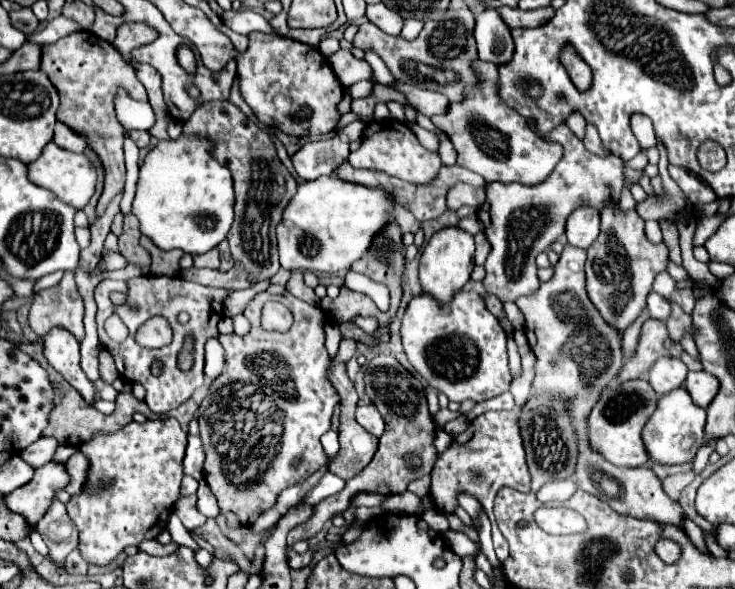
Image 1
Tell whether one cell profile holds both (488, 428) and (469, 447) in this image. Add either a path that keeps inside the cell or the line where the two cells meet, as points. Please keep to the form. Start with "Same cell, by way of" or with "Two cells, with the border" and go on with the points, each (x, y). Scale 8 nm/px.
Same cell, by way of (478, 438)

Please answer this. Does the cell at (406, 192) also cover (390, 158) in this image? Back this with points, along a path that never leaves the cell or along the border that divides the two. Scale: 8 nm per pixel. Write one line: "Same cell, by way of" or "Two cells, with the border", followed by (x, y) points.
Two cells, with the border (365, 169), (381, 171), (387, 173), (390, 177), (396, 177), (396, 179), (415, 183), (416, 185), (427, 185), (432, 181)

